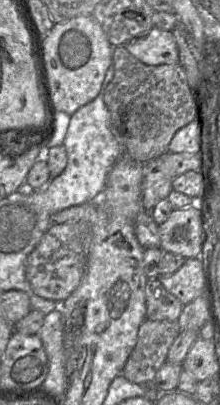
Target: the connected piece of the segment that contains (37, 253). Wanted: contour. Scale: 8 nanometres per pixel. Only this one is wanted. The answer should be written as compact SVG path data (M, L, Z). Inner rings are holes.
M90 222L52 224L26 259L25 275L33 293L54 302L67 299L86 271L91 242Z

